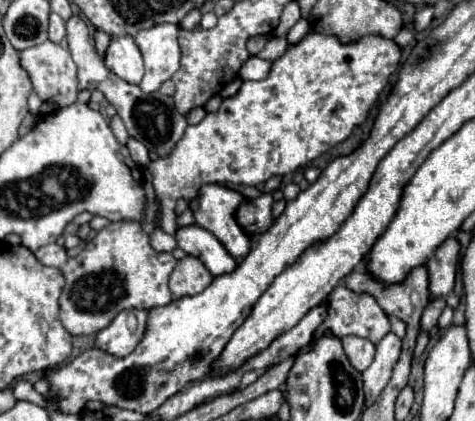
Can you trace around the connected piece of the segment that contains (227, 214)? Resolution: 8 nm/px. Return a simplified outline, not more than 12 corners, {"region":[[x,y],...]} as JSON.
{"region":[[203,185],[189,203],[195,223],[235,259],[253,237],[237,221],[249,199],[225,185]]}

